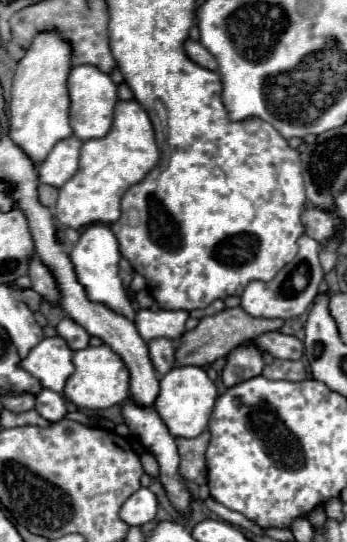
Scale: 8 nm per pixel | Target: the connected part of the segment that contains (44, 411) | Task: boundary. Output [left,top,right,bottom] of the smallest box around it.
[35,390,69,422]

